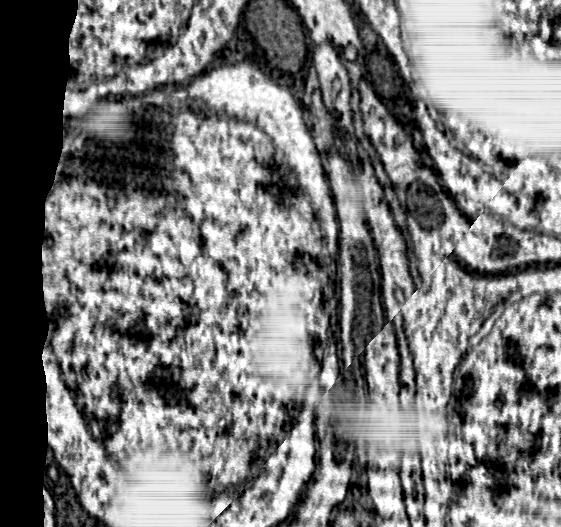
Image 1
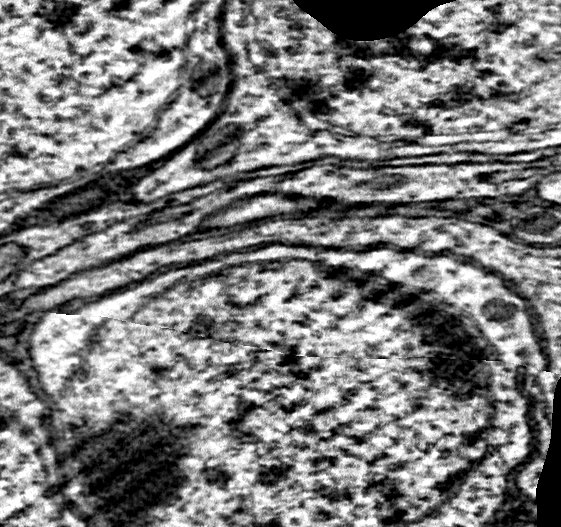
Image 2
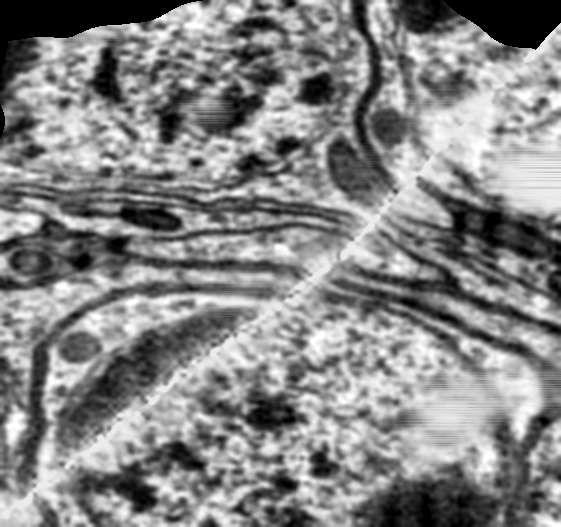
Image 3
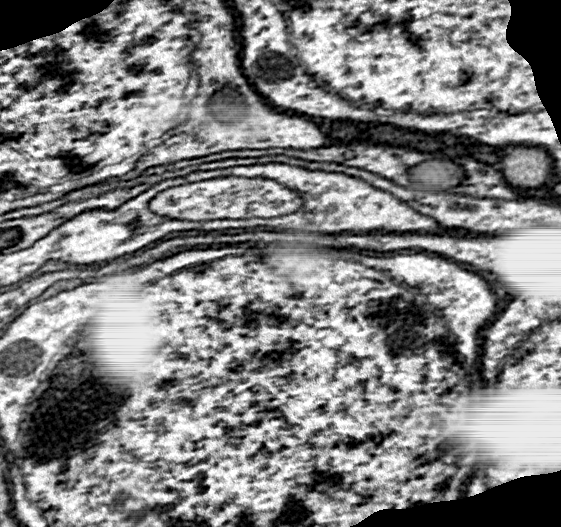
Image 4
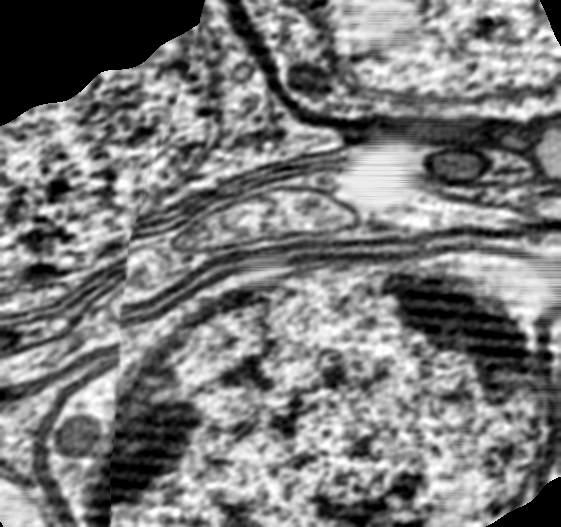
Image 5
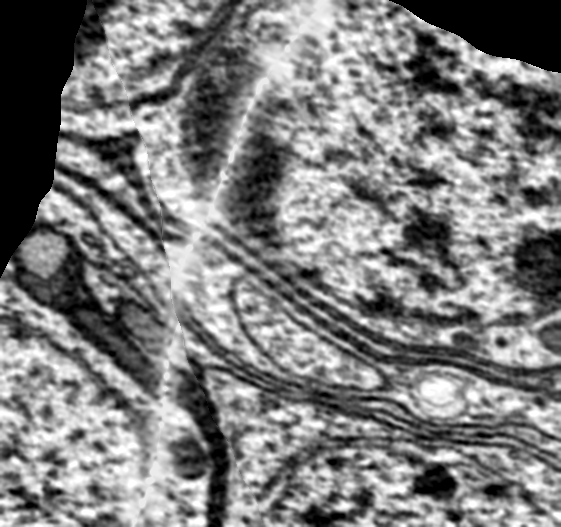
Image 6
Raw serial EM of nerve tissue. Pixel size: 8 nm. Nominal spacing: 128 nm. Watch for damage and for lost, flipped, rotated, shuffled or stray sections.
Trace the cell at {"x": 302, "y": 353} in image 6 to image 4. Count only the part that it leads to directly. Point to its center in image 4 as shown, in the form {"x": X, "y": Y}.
{"x": 232, "y": 197}

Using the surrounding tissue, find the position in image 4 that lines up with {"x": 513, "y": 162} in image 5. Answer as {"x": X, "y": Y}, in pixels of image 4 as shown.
{"x": 474, "y": 170}

